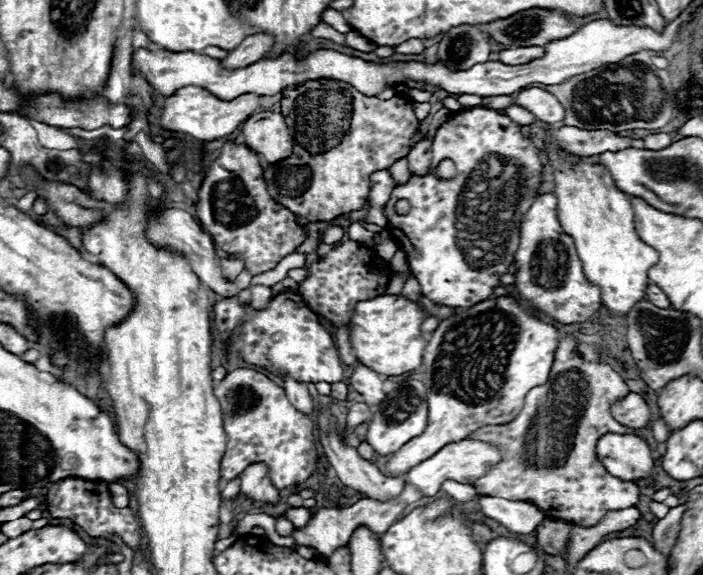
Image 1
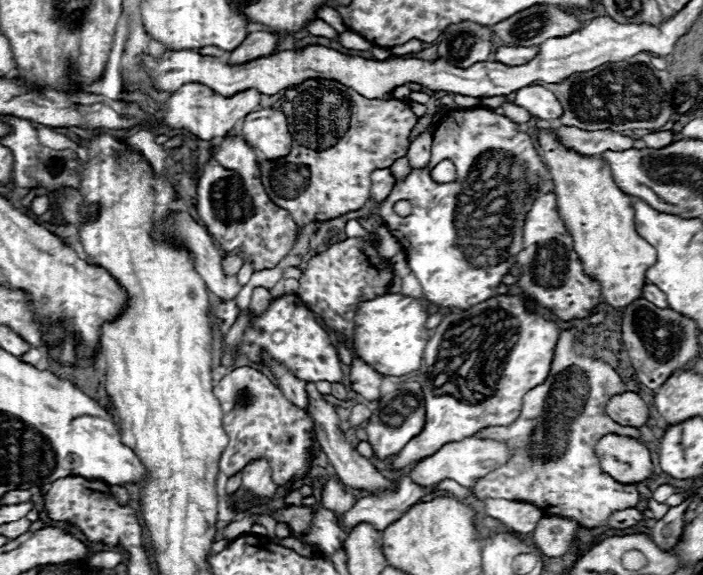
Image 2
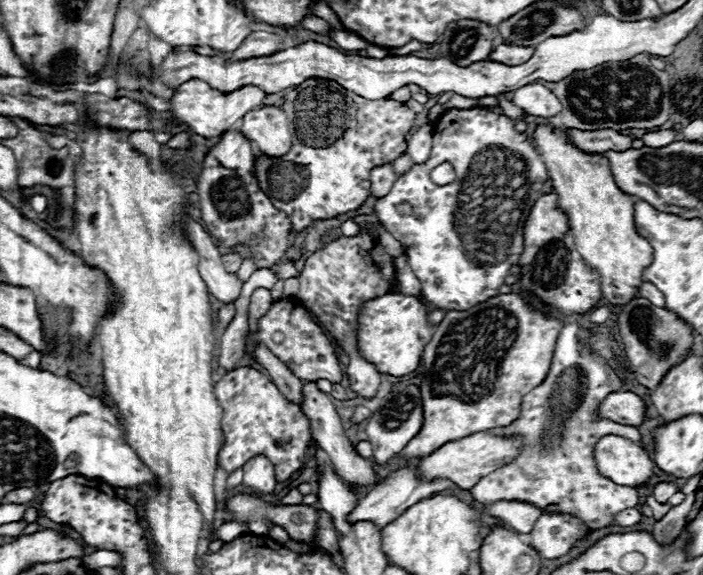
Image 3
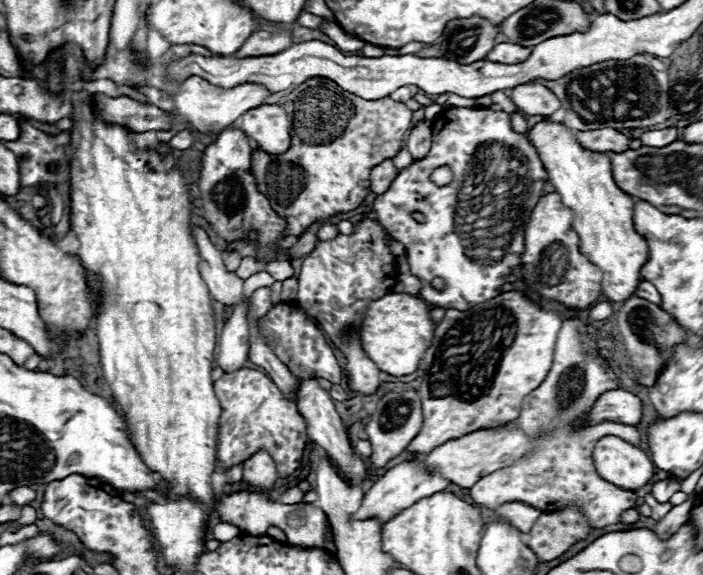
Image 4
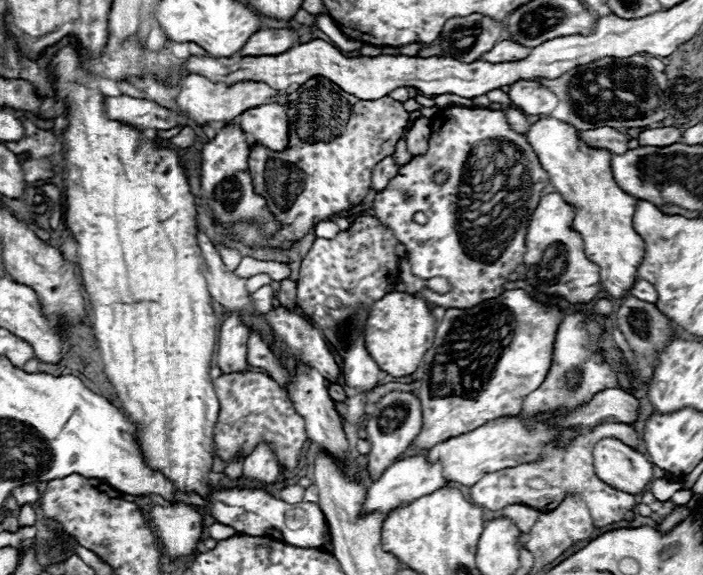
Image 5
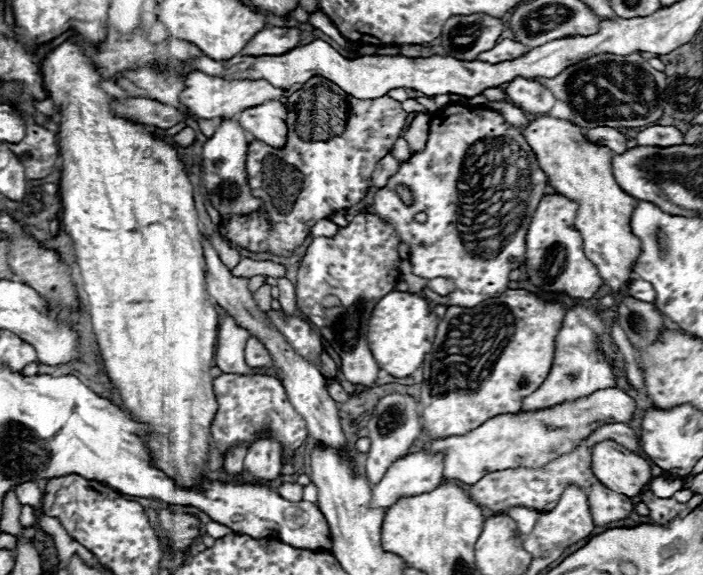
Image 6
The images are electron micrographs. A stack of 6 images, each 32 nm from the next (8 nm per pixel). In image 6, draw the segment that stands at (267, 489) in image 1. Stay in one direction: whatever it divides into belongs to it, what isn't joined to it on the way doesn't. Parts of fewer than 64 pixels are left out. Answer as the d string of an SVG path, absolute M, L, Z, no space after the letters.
M258 438L250 444L246 458L244 458L244 470L250 472L254 478L272 480L278 478L284 466L282 458L282 446L274 438Z

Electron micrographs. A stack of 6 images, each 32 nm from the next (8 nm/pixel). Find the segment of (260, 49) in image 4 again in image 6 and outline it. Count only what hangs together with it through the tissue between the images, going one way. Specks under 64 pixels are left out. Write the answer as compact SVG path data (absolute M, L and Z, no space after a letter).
M266 28L260 30L242 50L242 56L264 56L264 54L284 54L302 42L302 32L298 28Z

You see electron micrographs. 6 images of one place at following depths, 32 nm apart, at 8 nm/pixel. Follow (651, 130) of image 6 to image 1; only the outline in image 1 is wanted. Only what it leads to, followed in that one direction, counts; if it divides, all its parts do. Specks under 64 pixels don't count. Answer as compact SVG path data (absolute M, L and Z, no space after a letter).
M666 132L650 134L650 136L644 136L642 140L644 140L644 148L648 148L648 150L662 150L672 144L672 136Z

